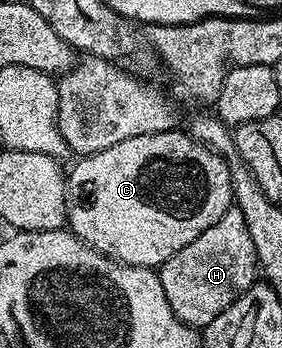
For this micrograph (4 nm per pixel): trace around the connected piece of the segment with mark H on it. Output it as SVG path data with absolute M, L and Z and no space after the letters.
M230 207L214 225L209 225L201 237L193 237L189 245L177 249L169 261L158 268L161 289L165 289L165 297L169 297L169 305L173 313L190 327L202 329L217 317L241 293L245 293L256 282L257 253L253 249L253 240L249 237L249 225L245 225L245 217L241 209Z

